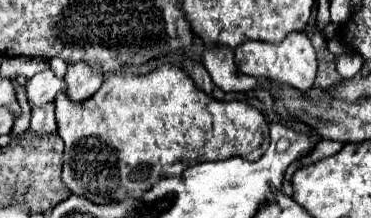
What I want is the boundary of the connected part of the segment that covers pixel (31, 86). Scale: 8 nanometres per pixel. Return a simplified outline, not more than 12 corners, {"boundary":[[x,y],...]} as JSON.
{"boundary":[[51,69],[31,77],[25,95],[31,107],[51,103],[65,91]]}

